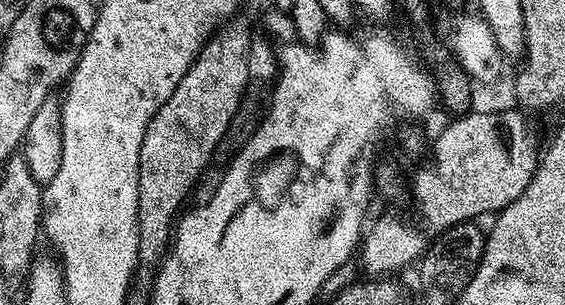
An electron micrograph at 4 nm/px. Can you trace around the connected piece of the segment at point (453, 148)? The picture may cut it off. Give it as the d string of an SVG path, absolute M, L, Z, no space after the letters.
M491 110L468 112L451 120L436 136L431 162L409 182L409 194L411 190L429 229L442 232L459 222L479 220L482 214L494 216L525 192L541 161L541 142L539 146L534 128L527 123L528 115L515 110L503 110L499 115Z

